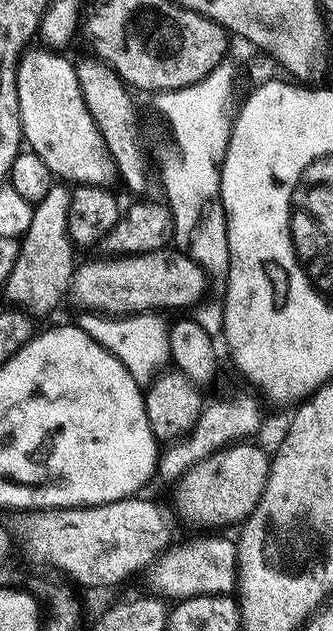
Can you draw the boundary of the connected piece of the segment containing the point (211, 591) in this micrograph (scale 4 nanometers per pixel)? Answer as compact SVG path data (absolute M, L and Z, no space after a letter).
M197 536L182 544L173 542L149 564L147 574L154 588L150 589L173 602L189 596L229 594L237 583L237 545L225 536Z

